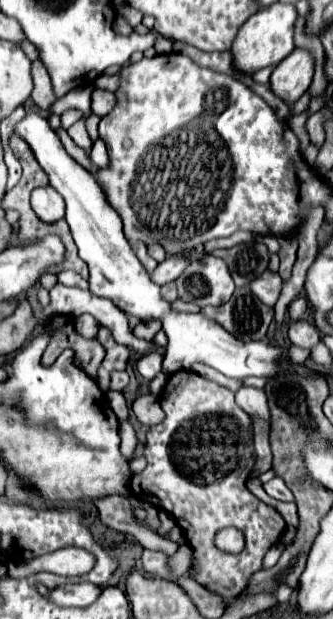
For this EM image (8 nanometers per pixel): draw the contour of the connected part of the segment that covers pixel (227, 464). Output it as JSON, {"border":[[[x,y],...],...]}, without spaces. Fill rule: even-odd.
{"border":[[[179,370],[169,376],[165,390],[159,394],[161,408],[165,412],[165,420],[157,426],[151,426],[145,442],[145,458],[147,468],[139,474],[131,476],[131,482],[139,486],[139,490],[153,498],[153,504],[165,512],[169,512],[175,522],[183,528],[189,546],[193,548],[193,568],[189,576],[203,584],[209,590],[219,592],[225,602],[241,596],[249,586],[249,578],[263,570],[263,558],[267,550],[283,536],[285,520],[281,514],[269,504],[261,502],[255,494],[251,494],[245,486],[245,478],[249,468],[253,466],[253,426],[249,414],[235,404],[233,392],[225,386],[219,386],[191,370]],[[225,526],[235,526],[245,534],[245,548],[241,554],[227,554],[213,546],[213,536],[217,530]]]}

